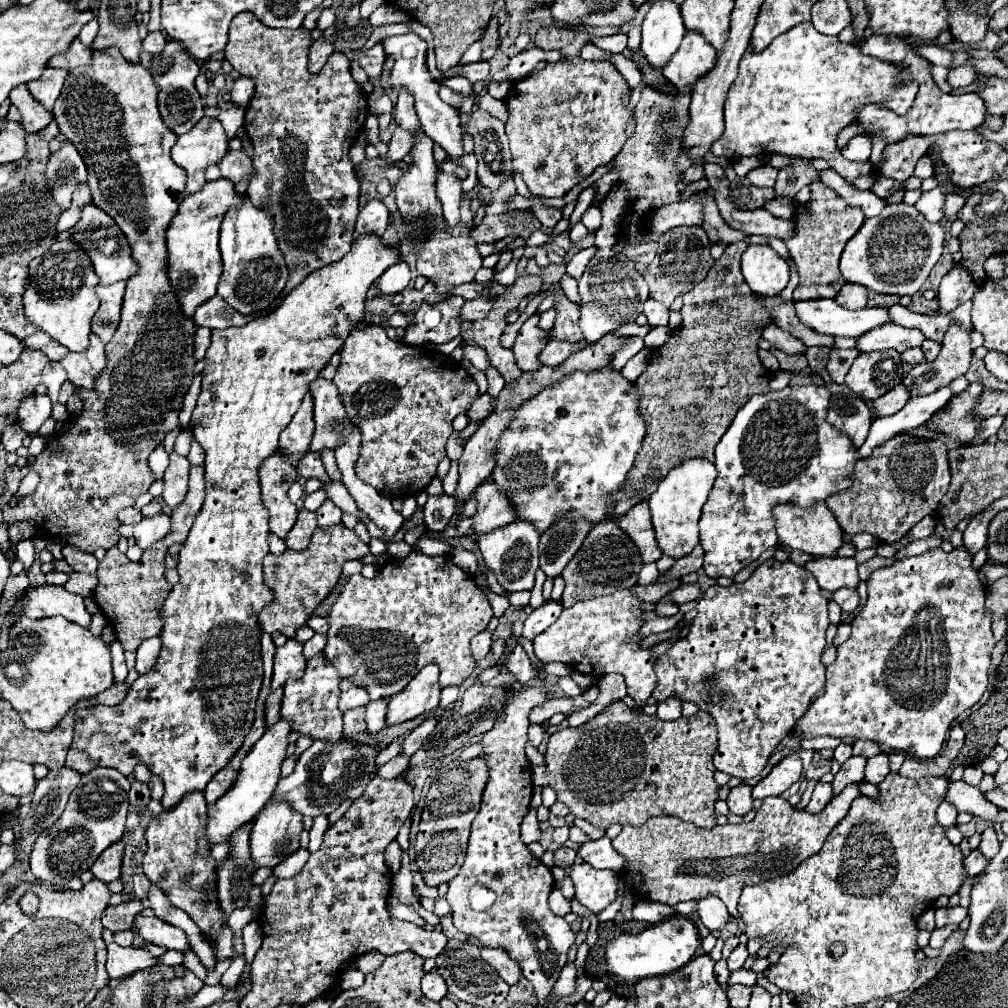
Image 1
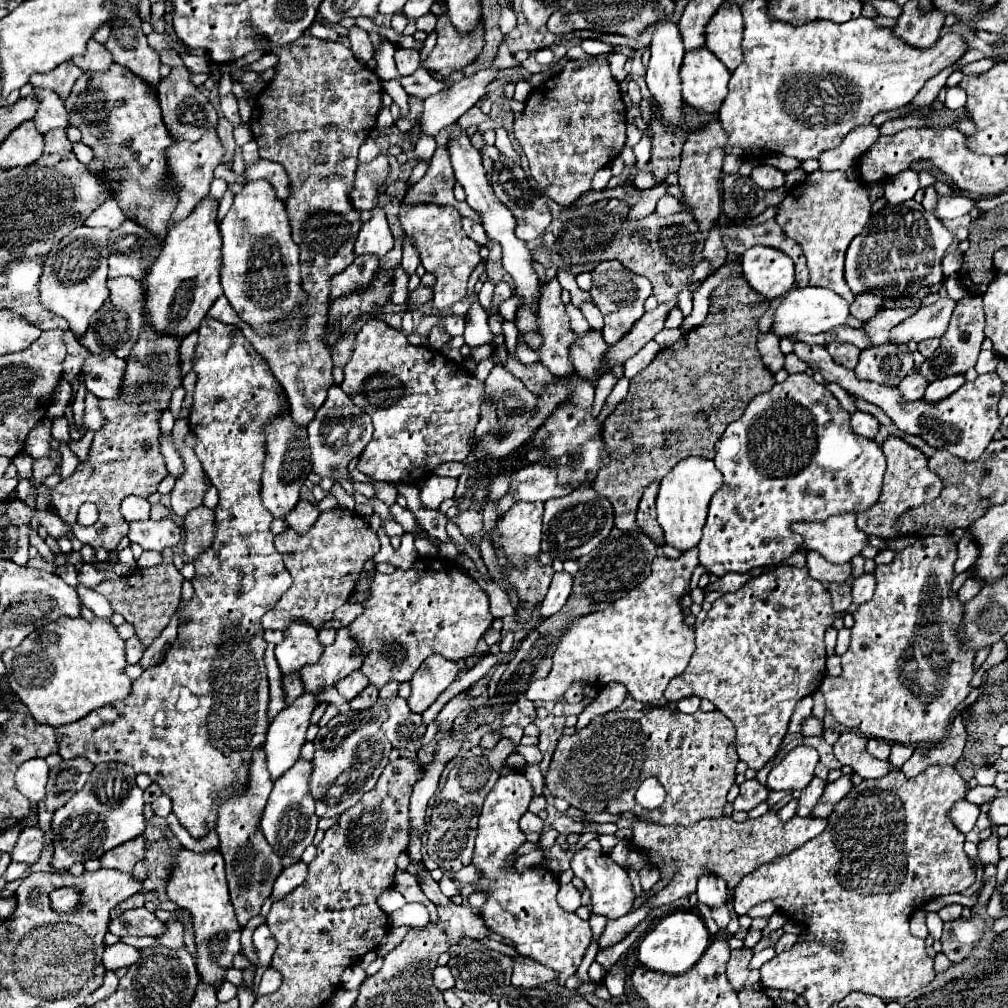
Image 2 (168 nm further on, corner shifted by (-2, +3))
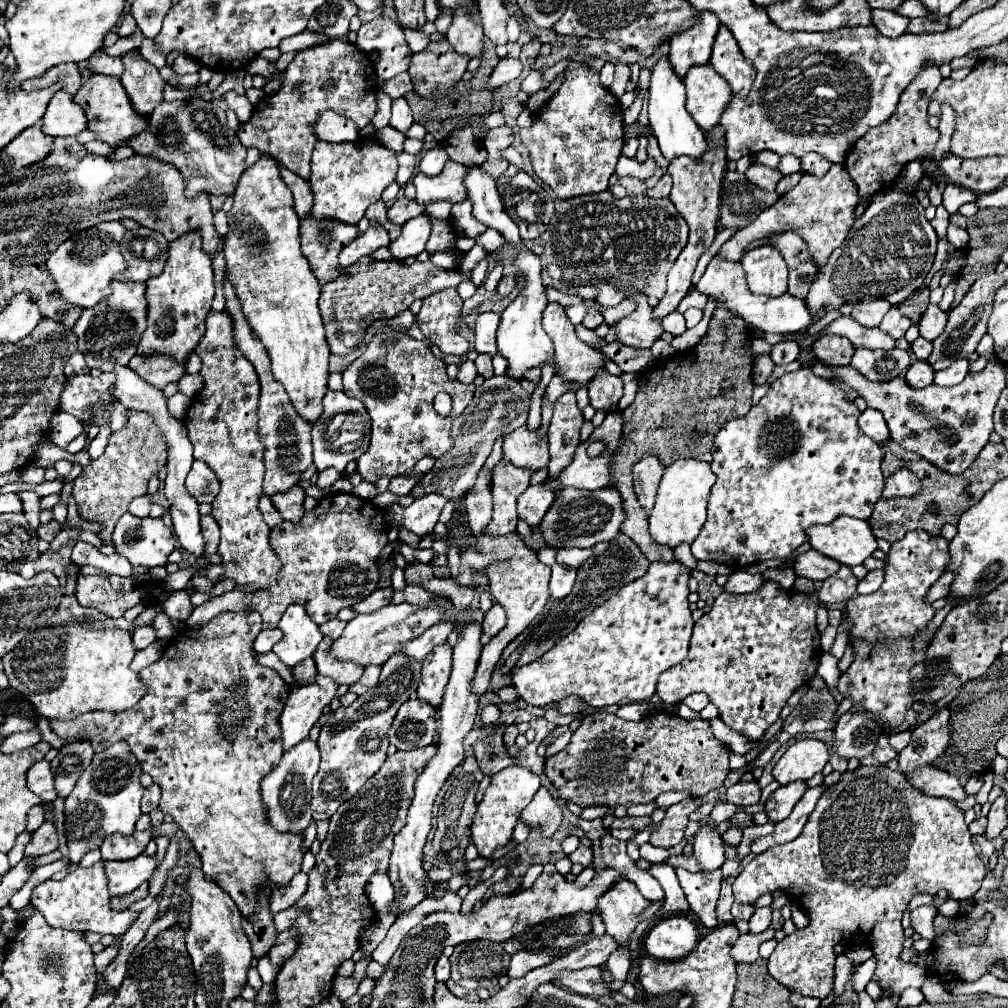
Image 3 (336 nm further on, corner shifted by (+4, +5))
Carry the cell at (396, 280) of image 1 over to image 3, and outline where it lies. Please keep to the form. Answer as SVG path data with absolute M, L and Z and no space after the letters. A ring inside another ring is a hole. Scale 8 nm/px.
M420 214L416 218L408 220L402 226L402 236L388 246L392 258L406 260L410 256L418 256L426 248L430 228L432 228L432 224L430 224L430 218L426 214Z

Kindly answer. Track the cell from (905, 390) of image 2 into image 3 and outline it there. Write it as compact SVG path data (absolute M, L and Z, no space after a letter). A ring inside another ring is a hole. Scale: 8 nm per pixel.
M918 360L918 362L910 364L908 374L906 374L906 382L908 382L912 388L926 388L926 386L932 384L934 374L936 374L936 370L934 370L928 362Z

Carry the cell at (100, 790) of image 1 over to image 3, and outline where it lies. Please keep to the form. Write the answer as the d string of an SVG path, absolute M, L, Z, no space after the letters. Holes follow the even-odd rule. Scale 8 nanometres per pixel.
M116 742L104 752L96 754L92 764L84 770L74 790L66 798L66 838L68 838L68 860L78 864L82 856L94 848L98 848L108 834L130 836L134 832L134 824L140 816L140 798L144 794L144 786L140 784L140 762L130 752L128 744Z

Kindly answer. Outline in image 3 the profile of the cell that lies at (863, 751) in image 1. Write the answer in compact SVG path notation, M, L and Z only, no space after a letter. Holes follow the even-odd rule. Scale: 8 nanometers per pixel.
M880 736L878 744L876 744L876 750L874 750L874 758L880 762L880 764L888 764L890 760L894 760L898 756L898 752L890 746L888 742L888 736Z

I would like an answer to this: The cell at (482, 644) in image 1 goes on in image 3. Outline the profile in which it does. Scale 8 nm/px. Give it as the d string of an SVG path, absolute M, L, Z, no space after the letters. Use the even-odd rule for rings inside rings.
M498 602L486 612L482 626L484 626L484 634L490 634L490 636L496 636L506 626L506 612Z

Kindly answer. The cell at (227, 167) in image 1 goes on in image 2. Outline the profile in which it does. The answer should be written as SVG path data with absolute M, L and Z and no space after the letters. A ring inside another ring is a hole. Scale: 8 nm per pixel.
M260 158L258 162L254 164L248 164L246 170L244 170L244 176L248 182L256 182L256 180L266 180L274 186L276 190L276 196L280 200L288 198L288 178L286 178L286 172L282 166L270 162L270 160L264 160Z

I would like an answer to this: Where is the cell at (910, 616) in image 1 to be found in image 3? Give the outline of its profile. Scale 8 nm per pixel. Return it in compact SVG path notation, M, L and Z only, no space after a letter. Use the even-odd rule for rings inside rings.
M910 530L900 542L894 542L888 552L884 584L874 594L868 594L868 596L856 594L846 604L846 610L850 614L850 646L856 658L852 666L840 676L836 690L844 698L850 696L854 700L854 706L860 706L866 712L878 716L888 726L900 726L904 722L906 710L912 706L912 698L908 692L910 668L912 664L918 664L920 660L924 660L924 652L926 652L926 648L922 648L920 652L914 652L912 642L914 642L914 634L926 628L928 622L934 618L934 610L930 604L924 604L924 596L928 588L944 574L948 560L950 560L948 540L944 540L942 536L932 536L924 530Z

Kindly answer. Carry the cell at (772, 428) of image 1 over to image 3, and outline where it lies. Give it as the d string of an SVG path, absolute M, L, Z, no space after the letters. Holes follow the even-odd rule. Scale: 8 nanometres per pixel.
M800 368L774 380L766 396L758 406L752 406L748 416L730 420L714 438L712 472L718 480L710 490L708 520L692 542L694 558L740 570L754 562L788 558L798 546L808 542L806 530L814 524L830 524L838 516L868 520L884 490L880 470L882 448L860 432L860 414L854 400L842 388L826 378L814 376L810 368Z

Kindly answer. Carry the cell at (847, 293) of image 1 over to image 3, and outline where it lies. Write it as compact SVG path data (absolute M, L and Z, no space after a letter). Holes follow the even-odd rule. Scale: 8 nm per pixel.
M872 300L872 302L860 302L852 308L850 318L856 320L858 324L866 326L866 328L878 328L882 322L882 316L890 310L892 306L888 304L888 300Z

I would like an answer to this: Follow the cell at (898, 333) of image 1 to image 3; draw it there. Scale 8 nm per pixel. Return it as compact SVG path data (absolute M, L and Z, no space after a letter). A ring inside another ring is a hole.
M928 306L928 310L922 314L922 320L918 322L920 336L924 336L930 342L936 340L944 332L946 320L948 320L946 312L942 312L938 306Z

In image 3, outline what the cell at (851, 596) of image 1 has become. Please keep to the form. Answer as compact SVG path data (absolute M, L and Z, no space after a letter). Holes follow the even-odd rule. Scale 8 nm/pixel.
M884 568L880 570L870 570L864 580L858 582L858 594L872 594L882 586L884 580Z

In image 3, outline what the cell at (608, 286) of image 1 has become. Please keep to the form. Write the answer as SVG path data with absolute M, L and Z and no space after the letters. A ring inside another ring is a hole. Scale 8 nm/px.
M610 280L610 284L614 288L618 288L620 292L624 292L626 296L632 296L638 300L638 308L622 318L620 322L616 322L618 328L618 340L626 346L632 348L652 348L652 344L662 336L664 328L662 328L662 320L654 318L652 308L646 302L646 296L642 292L630 290L628 284L620 282L620 280Z

